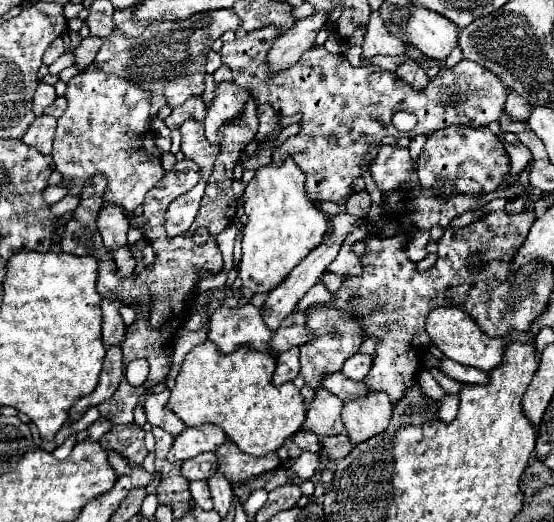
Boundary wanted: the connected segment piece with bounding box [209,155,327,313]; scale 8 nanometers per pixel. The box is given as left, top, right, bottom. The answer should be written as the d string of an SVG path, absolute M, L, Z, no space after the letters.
M291 155L281 163L271 161L255 171L255 177L247 183L243 207L249 221L243 233L243 259L239 265L239 277L243 281L239 288L240 296L231 295L225 301L211 301L209 313L221 303L237 305L242 297L242 287L243 291L249 289L253 293L275 289L291 269L321 243L321 237L327 231L327 215L307 199L305 175L299 171L295 161L291 161Z

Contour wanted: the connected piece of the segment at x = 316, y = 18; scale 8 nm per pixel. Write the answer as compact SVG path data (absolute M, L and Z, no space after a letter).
M315 11L313 15L299 19L295 27L279 35L267 55L271 63L271 71L281 71L297 63L301 53L315 43L315 35L327 23L327 15L329 15L327 11Z

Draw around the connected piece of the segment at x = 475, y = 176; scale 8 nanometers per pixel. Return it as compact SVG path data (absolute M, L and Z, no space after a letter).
M451 125L443 131L435 131L427 137L427 143L417 161L419 183L431 189L431 195L441 195L441 181L453 185L459 193L489 193L495 191L503 177L509 173L509 155L503 141L487 127L463 127Z

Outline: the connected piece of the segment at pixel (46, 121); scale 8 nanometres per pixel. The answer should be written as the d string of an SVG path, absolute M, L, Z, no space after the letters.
M41 115L37 117L31 127L27 129L27 133L23 135L23 143L29 147L35 147L39 153L49 155L51 153L51 145L53 145L53 133L55 133L55 121L53 117Z

